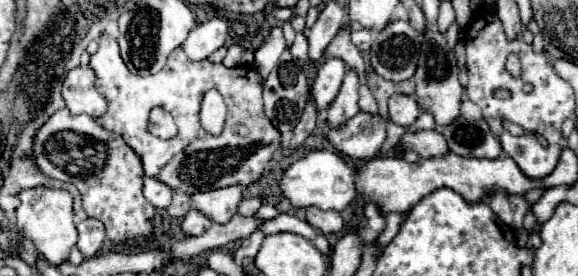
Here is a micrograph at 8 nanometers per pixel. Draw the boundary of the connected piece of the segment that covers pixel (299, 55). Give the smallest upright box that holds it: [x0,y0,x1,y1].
[290,32,308,61]

